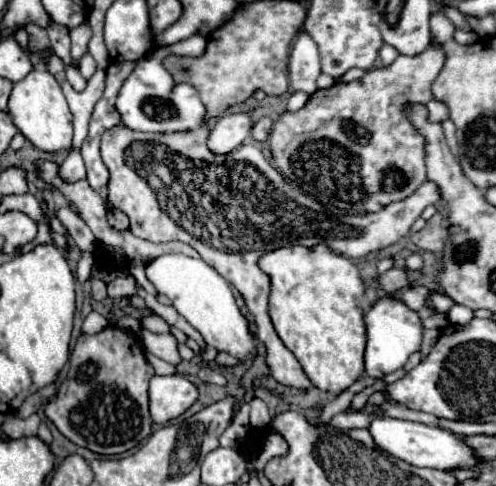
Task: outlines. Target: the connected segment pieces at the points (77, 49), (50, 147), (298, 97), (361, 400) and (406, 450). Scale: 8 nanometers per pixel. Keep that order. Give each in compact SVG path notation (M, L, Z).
M83 24L83 26L77 26L75 30L71 30L71 58L73 58L75 66L79 64L83 54L87 54L89 40L91 40L89 24Z
M31 70L23 80L13 84L9 96L9 116L17 130L39 150L43 152L59 152L71 148L73 138L73 124L67 100L55 76L49 70Z
M293 92L291 96L289 96L289 100L287 100L287 110L289 112L295 112L295 110L299 110L299 108L303 108L303 104L309 100L309 96L305 94L305 92Z
M377 382L375 386L369 386L369 388L361 390L361 392L351 400L351 404L349 404L349 412L357 412L357 410L361 410L361 408L365 406L365 402L367 402L369 394L371 394L371 392L375 392L375 390L381 390L381 388L385 388L385 386L383 386L381 382Z
M383 416L383 418L373 418L371 420L369 432L371 432L375 444L383 452L387 452L387 454L411 464L411 466L453 470L453 468L473 466L479 460L473 454L473 450L461 438L457 438L453 432L443 430L439 426L427 426L427 424L421 424L421 422L409 422L409 420L397 420L397 418Z

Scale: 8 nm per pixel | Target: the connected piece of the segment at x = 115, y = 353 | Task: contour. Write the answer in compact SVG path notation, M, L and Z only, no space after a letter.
M107 326L99 334L81 334L69 360L67 378L59 386L57 394L49 404L45 406L47 418L59 428L63 436L67 436L71 442L85 446L97 454L113 456L123 454L131 448L135 448L141 440L145 440L151 434L151 416L147 408L147 384L153 376L151 364L145 360L141 342L131 334L123 332L117 326Z

